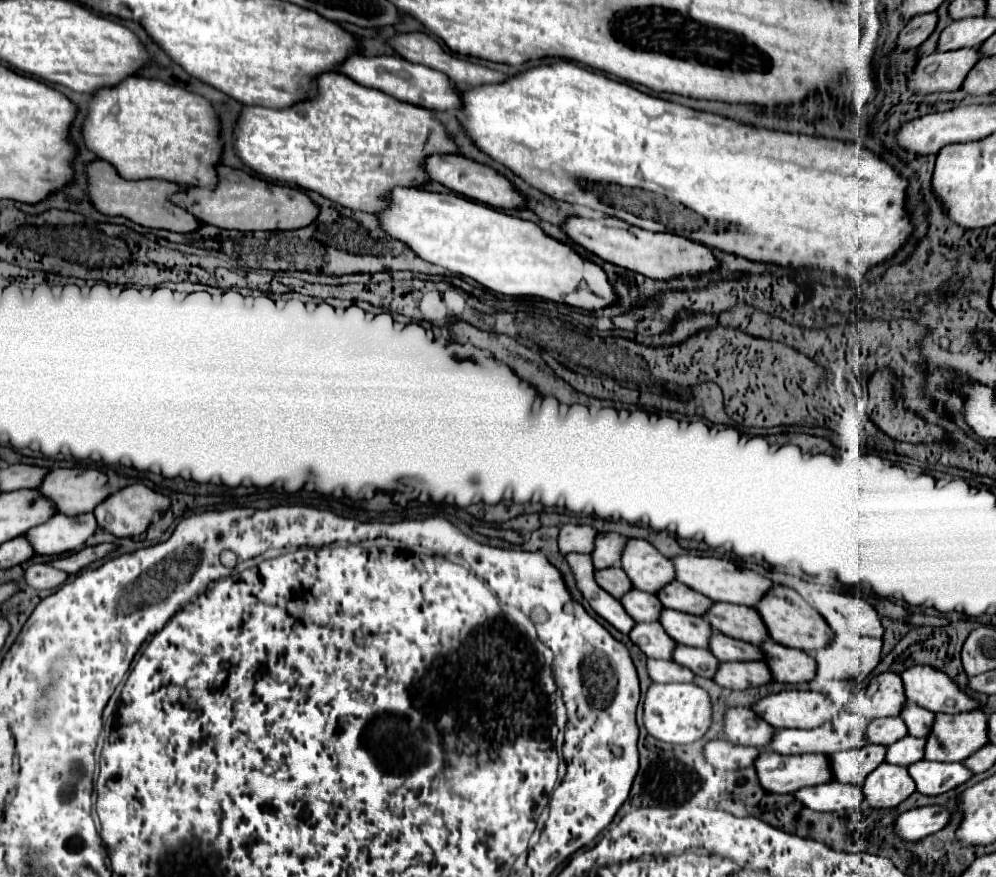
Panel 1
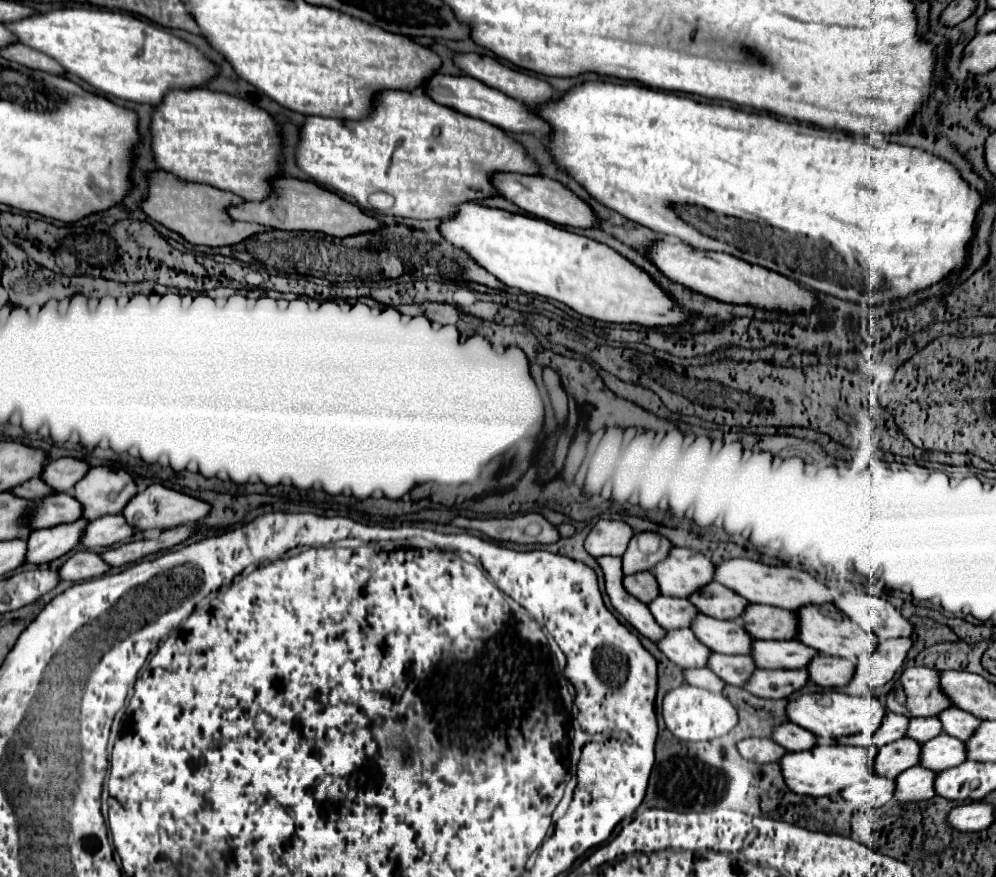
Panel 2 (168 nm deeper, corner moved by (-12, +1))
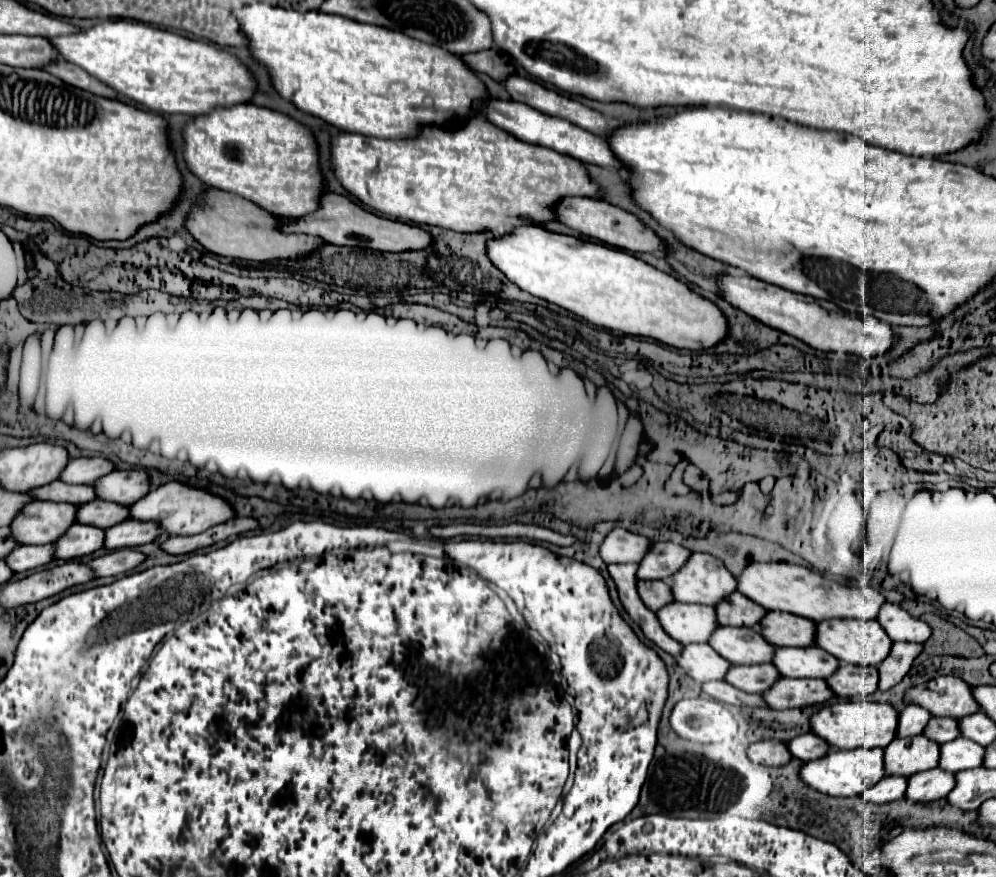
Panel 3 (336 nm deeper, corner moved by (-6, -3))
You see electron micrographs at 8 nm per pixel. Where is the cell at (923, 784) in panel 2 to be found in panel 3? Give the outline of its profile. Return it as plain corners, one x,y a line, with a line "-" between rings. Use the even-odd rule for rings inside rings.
932,768
908,778
906,798
914,802
930,802
946,798
952,788
954,788
954,774
942,768

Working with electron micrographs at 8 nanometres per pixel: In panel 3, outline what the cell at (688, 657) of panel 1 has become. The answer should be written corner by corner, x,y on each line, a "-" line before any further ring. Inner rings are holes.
754,664
754,666
732,666
726,674
726,682
732,686
754,692
754,694
764,694
768,688
774,686
776,680
780,680
778,668
774,664

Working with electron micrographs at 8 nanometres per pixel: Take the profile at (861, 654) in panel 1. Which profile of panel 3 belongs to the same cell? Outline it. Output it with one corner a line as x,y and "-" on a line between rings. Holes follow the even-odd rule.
894,642
890,656
880,664
880,690
890,690
896,686
912,668
912,662
918,658
918,654
924,650
922,644
910,644
910,642

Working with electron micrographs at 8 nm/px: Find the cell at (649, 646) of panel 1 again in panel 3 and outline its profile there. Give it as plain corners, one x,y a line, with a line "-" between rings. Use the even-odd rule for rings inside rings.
688,644
676,660
680,668
700,684
706,680
724,680
730,668
730,662
718,656
710,644

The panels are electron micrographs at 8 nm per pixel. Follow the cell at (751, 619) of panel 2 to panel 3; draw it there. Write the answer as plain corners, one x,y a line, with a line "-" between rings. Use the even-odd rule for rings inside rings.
770,612
762,620
762,636
780,646
814,646
814,624
802,616
786,614
786,612

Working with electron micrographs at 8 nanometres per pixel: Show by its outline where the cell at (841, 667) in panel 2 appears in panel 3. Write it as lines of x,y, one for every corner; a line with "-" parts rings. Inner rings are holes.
842,664
828,680
828,686
844,698
870,696
878,688
878,668

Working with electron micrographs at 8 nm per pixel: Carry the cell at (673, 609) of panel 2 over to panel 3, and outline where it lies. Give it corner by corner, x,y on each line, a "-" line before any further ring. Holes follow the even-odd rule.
674,602
658,612
662,628
680,644
706,644
718,628
714,606

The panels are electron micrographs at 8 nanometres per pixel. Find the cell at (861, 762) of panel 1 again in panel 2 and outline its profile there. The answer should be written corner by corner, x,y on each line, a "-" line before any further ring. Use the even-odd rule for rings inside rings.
900,738
892,744
878,748
876,760
872,762
872,770
876,776
884,776
894,780
900,772
918,764
920,744
910,738

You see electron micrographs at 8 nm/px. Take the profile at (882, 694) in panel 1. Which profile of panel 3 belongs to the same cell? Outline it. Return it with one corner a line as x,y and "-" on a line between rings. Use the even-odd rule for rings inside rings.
938,676
908,690
908,702
928,708
934,716
952,716
958,720
980,710
972,686
954,676

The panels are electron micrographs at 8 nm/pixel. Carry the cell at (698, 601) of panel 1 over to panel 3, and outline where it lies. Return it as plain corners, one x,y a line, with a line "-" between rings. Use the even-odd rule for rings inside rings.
734,592
716,606
716,614
722,626
756,626
768,614
768,610
754,604
740,592

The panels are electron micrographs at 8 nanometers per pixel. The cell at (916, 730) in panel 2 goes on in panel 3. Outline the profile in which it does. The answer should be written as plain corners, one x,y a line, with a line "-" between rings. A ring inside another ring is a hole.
932,718
924,730
924,736
938,744
956,740
960,736
958,720
956,718

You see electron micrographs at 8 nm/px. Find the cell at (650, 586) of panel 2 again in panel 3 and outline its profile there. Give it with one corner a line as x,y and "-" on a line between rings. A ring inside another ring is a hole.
640,580
638,594
644,600
644,604
654,612
674,602
674,598
670,596
670,584
666,584
664,580

